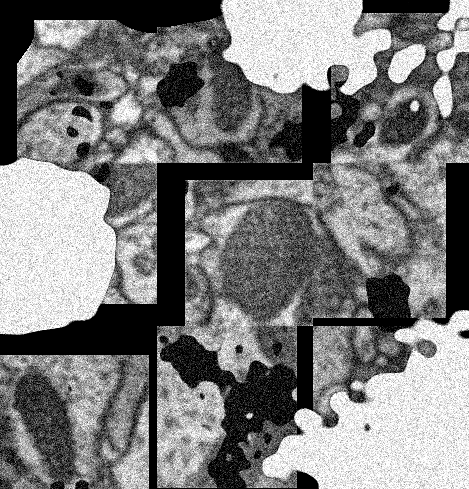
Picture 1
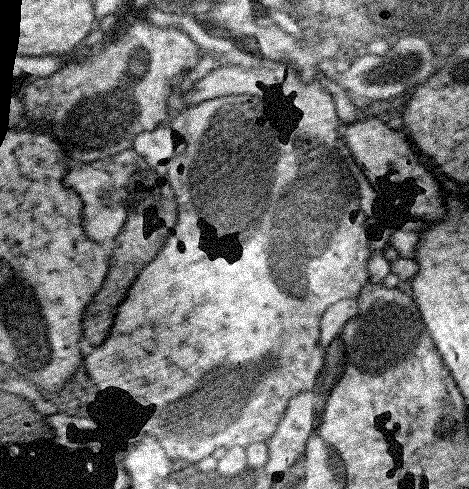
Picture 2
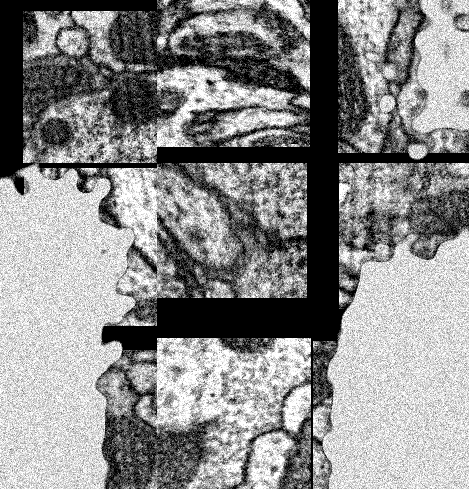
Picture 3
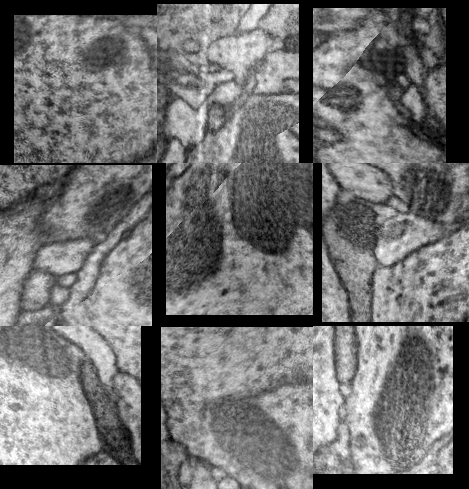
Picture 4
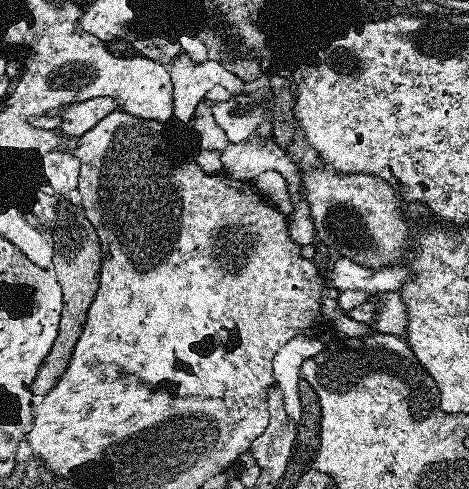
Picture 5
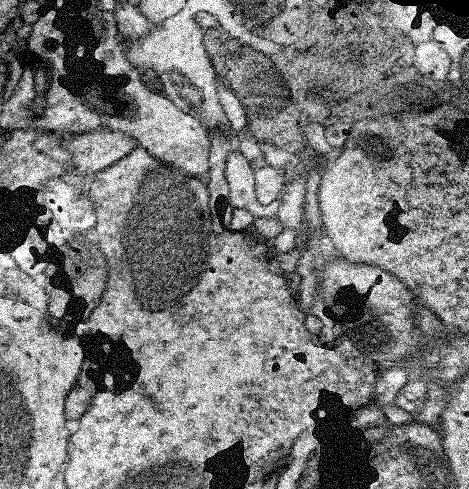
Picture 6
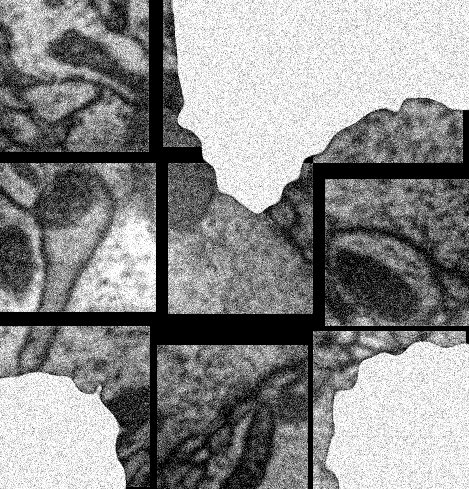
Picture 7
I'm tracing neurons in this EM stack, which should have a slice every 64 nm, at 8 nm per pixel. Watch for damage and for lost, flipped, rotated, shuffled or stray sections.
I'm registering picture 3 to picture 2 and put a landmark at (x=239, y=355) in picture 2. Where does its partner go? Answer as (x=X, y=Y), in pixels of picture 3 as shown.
(x=183, y=416)

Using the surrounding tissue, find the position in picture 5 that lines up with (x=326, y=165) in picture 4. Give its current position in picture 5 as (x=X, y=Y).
(x=85, y=162)

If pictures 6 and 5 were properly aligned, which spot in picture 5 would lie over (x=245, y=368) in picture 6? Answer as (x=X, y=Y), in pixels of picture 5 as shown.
(x=205, y=308)

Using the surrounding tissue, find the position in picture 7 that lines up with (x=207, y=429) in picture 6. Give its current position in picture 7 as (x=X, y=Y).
(x=170, y=371)

